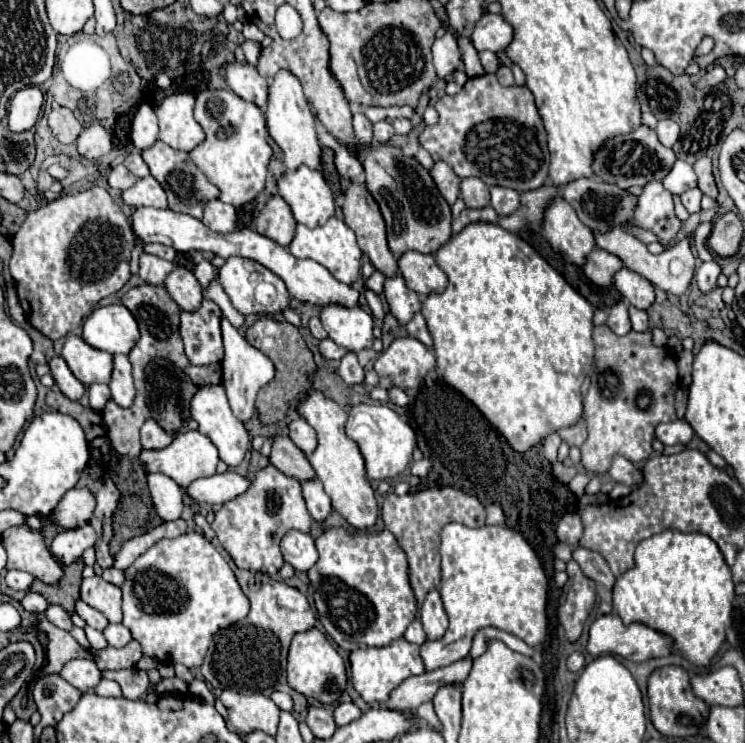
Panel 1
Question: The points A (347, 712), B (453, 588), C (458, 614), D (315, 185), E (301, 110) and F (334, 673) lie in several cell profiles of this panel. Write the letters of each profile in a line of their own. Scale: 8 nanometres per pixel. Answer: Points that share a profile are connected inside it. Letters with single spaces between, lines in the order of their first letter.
A
B C
D
E
F

